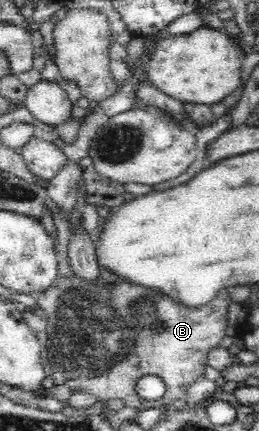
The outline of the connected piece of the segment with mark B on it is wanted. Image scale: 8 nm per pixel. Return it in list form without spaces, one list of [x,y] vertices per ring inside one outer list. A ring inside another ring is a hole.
[[[74,272],[72,276],[60,276],[57,278],[57,282],[54,283],[48,290],[45,290],[42,294],[38,294],[35,297],[36,304],[34,308],[40,308],[39,313],[46,314],[46,334],[47,342],[44,344],[44,356],[46,356],[46,372],[49,379],[49,384],[67,384],[69,388],[76,389],[82,388],[98,398],[98,401],[110,400],[110,398],[118,398],[122,400],[124,406],[130,406],[130,408],[136,408],[136,410],[142,411],[149,407],[161,407],[177,402],[178,396],[180,396],[180,390],[182,386],[190,384],[200,376],[203,376],[204,366],[207,365],[206,352],[210,350],[212,346],[218,346],[219,341],[226,335],[226,308],[231,303],[230,298],[228,298],[228,292],[226,290],[220,290],[210,302],[204,302],[198,304],[198,306],[190,306],[189,303],[184,303],[180,298],[174,298],[170,294],[166,294],[164,290],[160,290],[154,286],[144,286],[143,284],[138,284],[130,281],[130,279],[124,279],[124,277],[118,278],[116,284],[104,284],[102,280],[98,279],[82,279],[77,272]],[[145,376],[158,376],[158,378],[164,381],[164,394],[162,398],[158,400],[146,400],[142,398],[136,392],[136,384],[138,384],[138,379]]]

